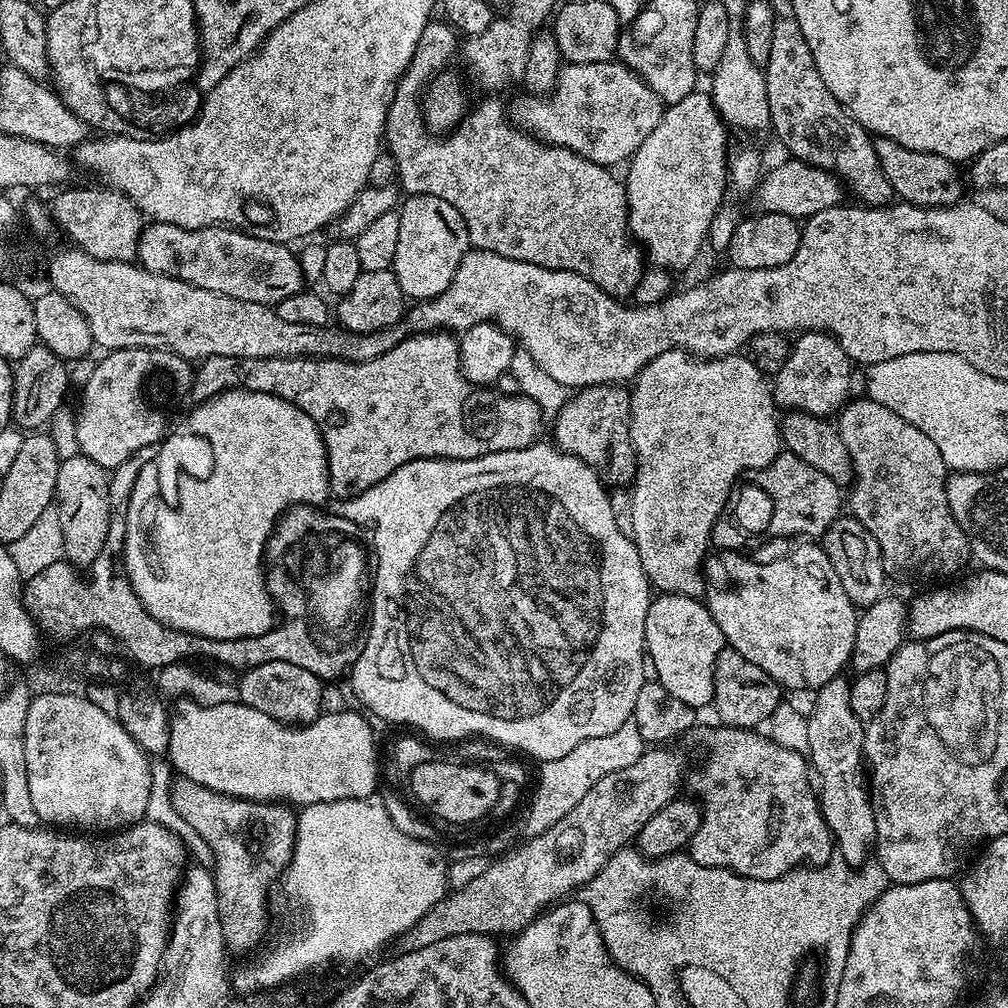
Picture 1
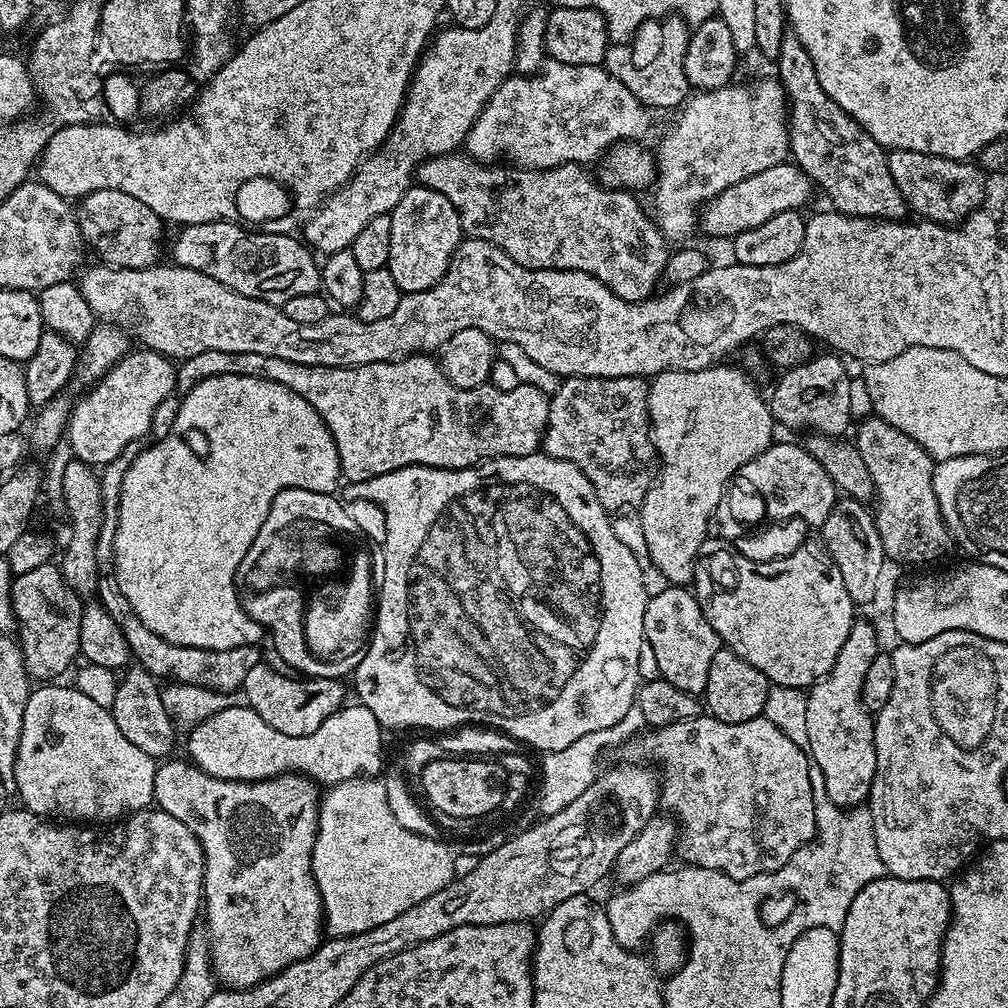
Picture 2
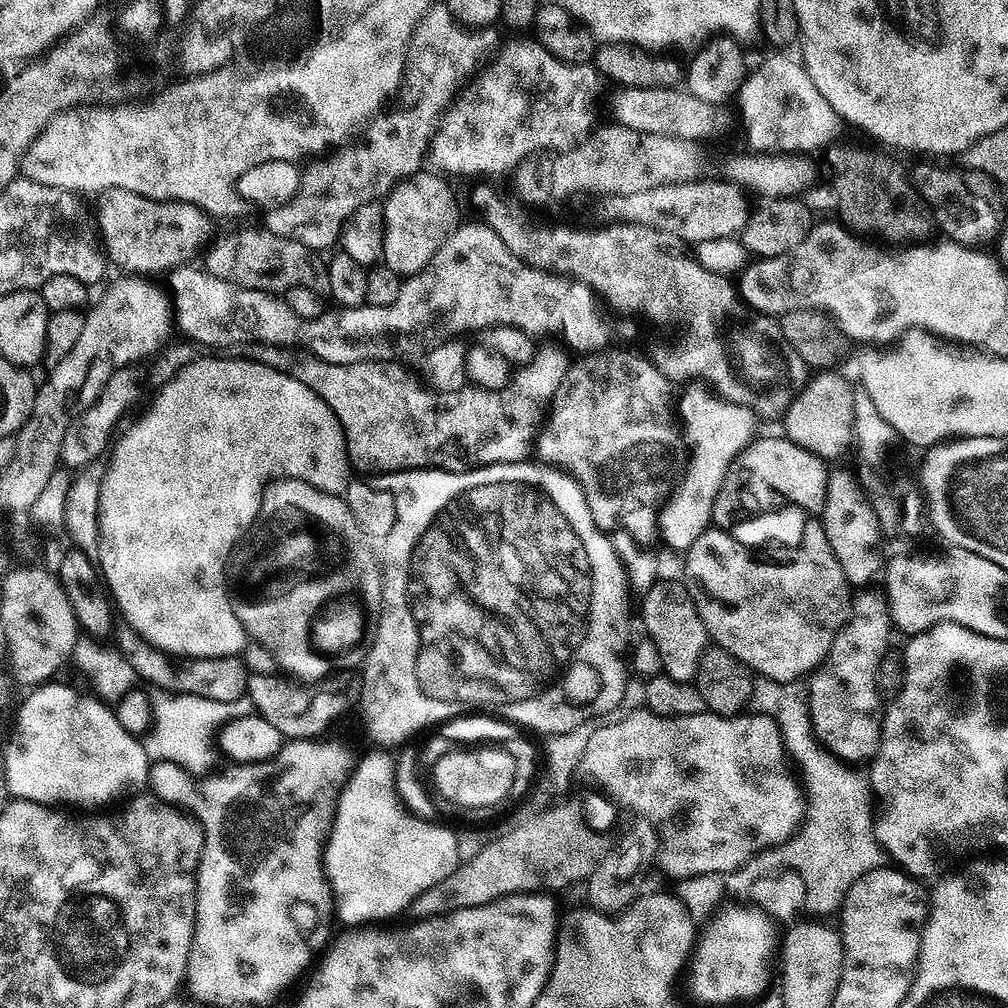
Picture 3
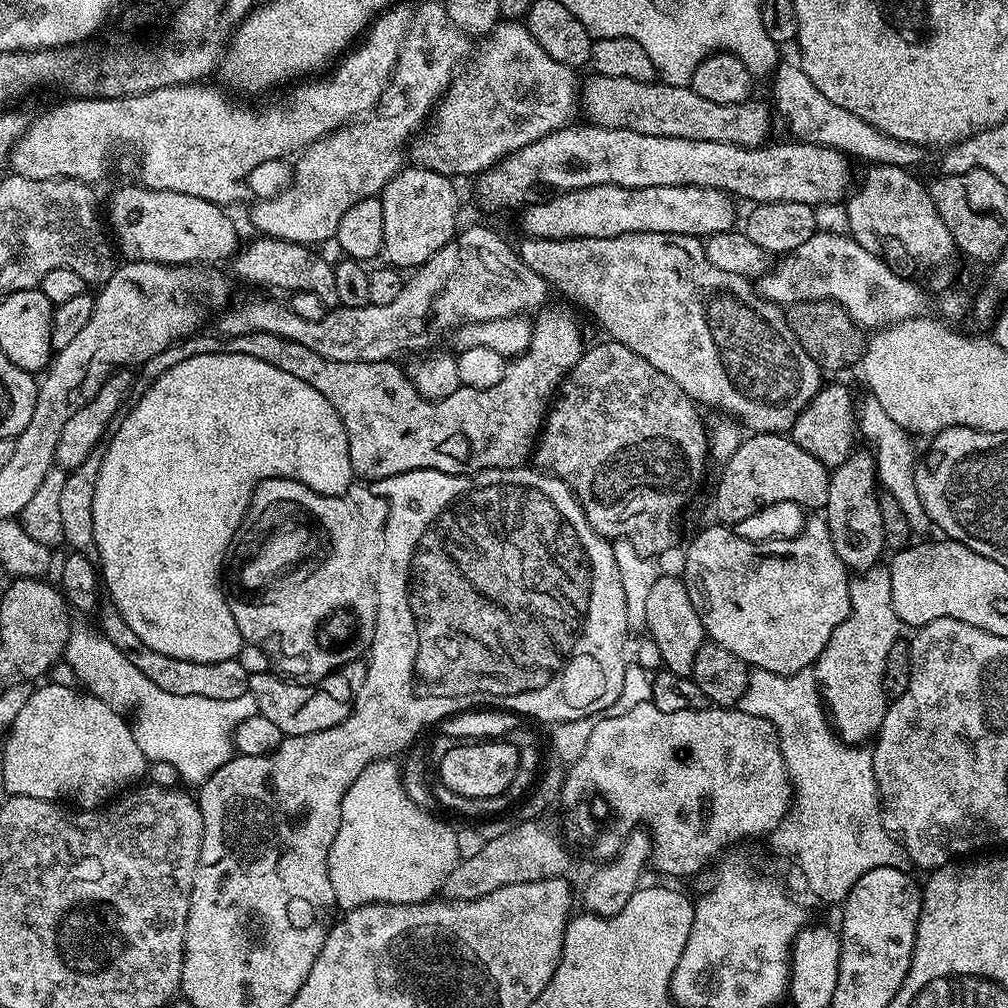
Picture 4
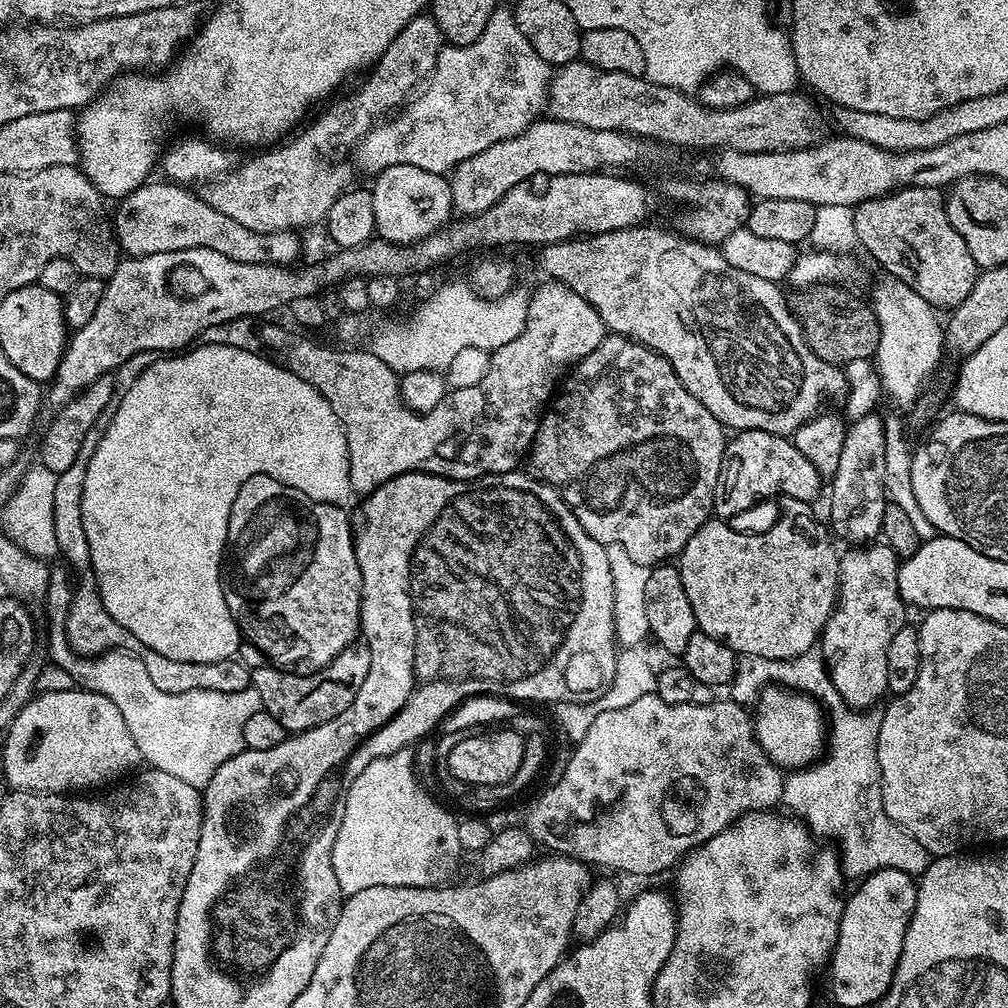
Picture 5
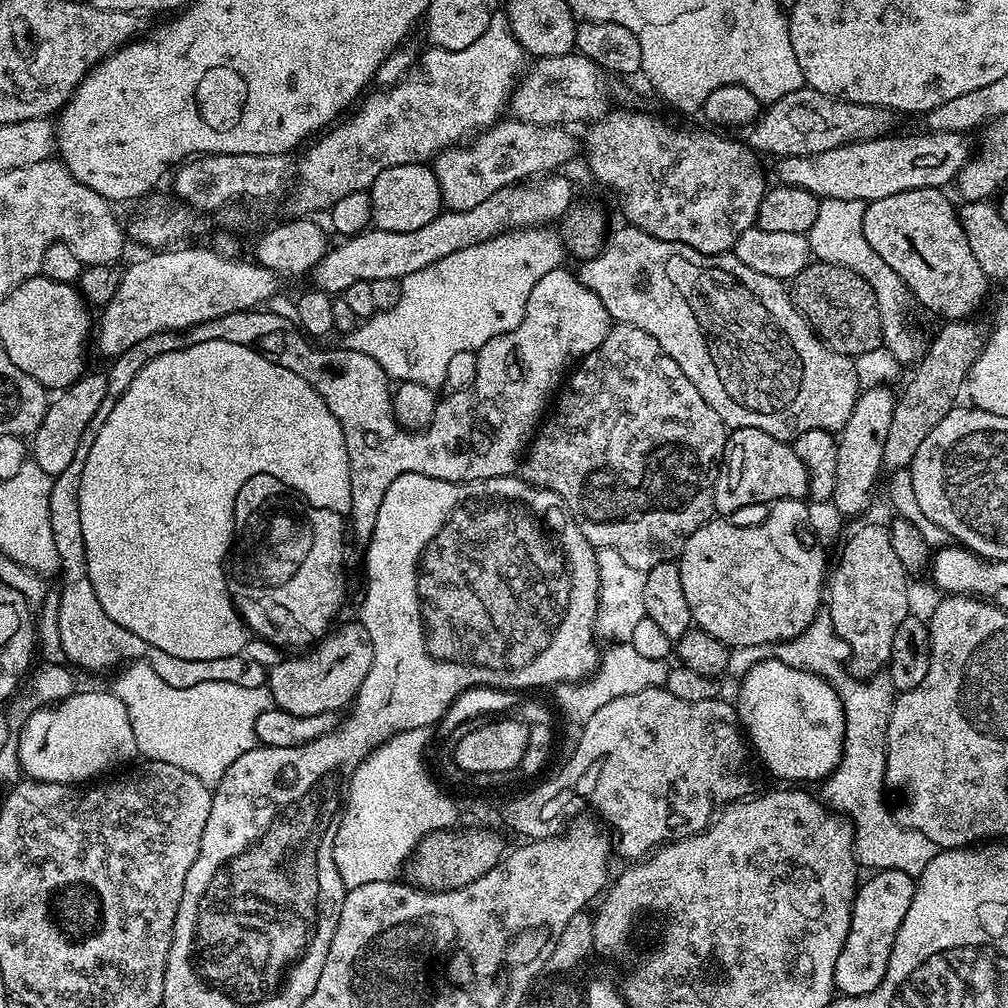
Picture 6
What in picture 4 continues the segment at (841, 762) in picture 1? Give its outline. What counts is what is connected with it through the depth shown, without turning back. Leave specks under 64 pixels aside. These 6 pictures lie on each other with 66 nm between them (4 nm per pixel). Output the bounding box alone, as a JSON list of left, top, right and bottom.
[810,566,902,746]

